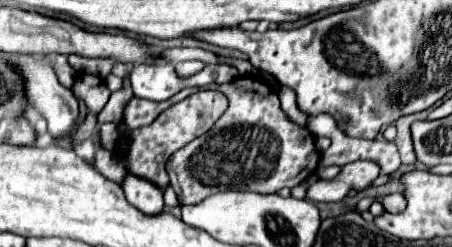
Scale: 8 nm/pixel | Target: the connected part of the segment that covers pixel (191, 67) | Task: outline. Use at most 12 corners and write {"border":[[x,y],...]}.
{"border":[[178,62],[182,78],[194,76],[204,68],[202,62]]}

